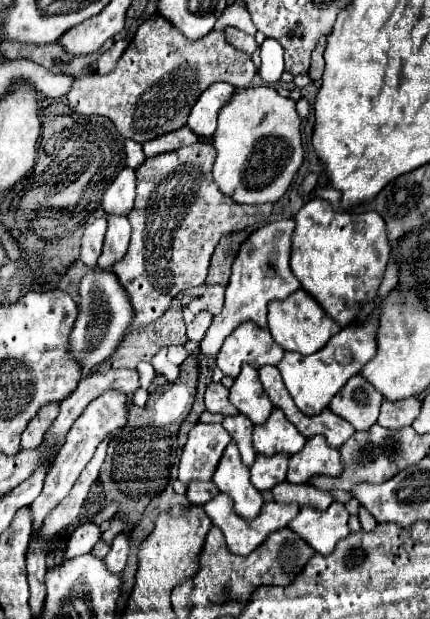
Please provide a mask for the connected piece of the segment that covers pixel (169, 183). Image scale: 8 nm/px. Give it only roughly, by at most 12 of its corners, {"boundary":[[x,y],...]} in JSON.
{"boundary":[[198,141],[136,169],[114,273],[158,319],[204,283],[220,237],[268,223],[238,205]]}

